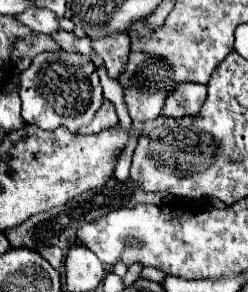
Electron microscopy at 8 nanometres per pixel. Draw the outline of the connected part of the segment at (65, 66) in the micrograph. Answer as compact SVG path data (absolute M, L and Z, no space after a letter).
M64 50L42 52L32 60L30 68L20 74L20 98L26 124L36 124L44 130L64 126L70 132L78 132L82 126L90 124L104 100L100 78L90 58Z

